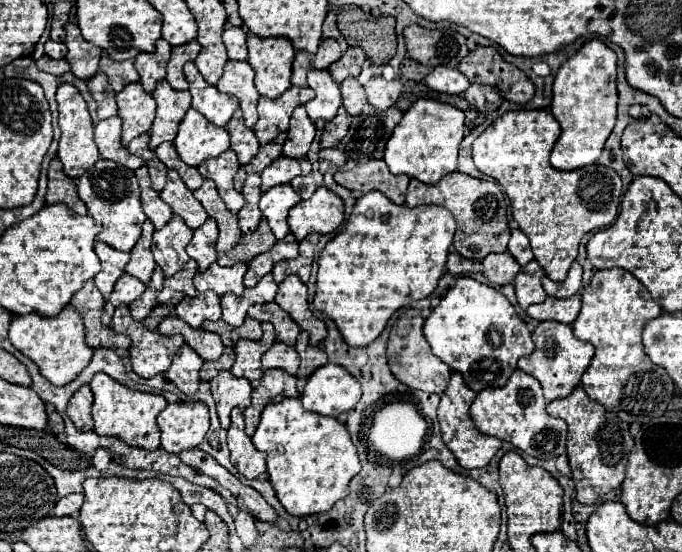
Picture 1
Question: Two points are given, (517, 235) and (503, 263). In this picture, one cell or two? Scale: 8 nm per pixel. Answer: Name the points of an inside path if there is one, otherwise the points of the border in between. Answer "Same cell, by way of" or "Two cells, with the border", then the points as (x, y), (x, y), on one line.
Two cells, with the border (508, 251), (509, 254), (511, 254), (511, 256), (515, 258), (515, 260), (522, 267)

